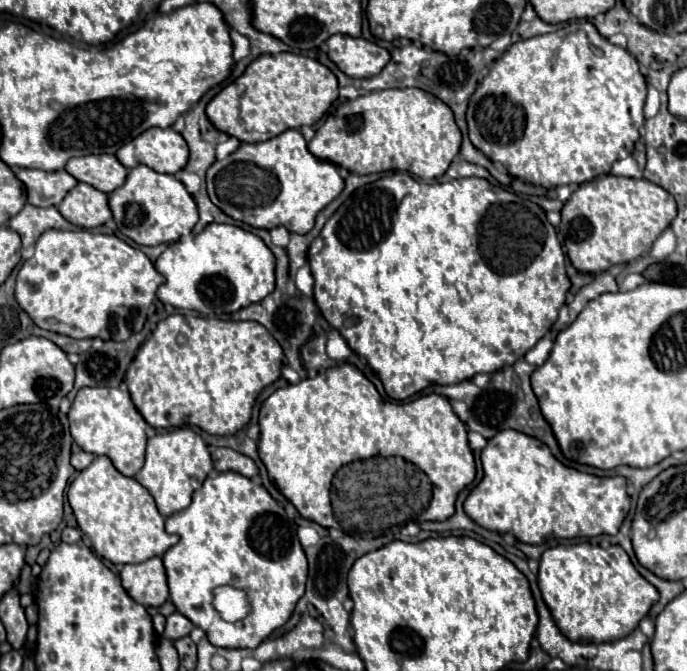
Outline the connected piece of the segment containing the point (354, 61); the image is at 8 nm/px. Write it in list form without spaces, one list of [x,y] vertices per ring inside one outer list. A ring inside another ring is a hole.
[[[330,35],[326,45],[330,61],[334,61],[342,73],[356,79],[378,75],[390,59],[386,49],[362,37],[354,39],[348,35]]]

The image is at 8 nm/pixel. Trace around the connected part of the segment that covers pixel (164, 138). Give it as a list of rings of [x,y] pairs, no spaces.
[[[152,127],[140,133],[130,143],[122,145],[116,151],[116,157],[126,169],[146,165],[158,173],[174,175],[184,169],[184,163],[188,161],[188,145],[184,143],[184,137],[172,127]]]

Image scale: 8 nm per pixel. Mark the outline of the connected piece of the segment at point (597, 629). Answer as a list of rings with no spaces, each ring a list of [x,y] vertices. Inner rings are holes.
[[[576,543],[576,545],[556,545],[542,553],[540,569],[538,569],[538,587],[550,615],[560,627],[560,633],[574,643],[604,643],[612,639],[622,639],[630,635],[642,617],[648,615],[650,607],[658,601],[658,589],[650,585],[632,565],[630,557],[624,553],[620,545],[610,545],[608,551],[590,545],[590,543]]]

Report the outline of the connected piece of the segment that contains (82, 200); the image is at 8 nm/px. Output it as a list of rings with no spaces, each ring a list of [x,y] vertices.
[[[78,183],[76,187],[72,187],[58,205],[58,211],[72,225],[84,229],[98,227],[112,217],[112,211],[108,207],[108,195],[86,183]]]

